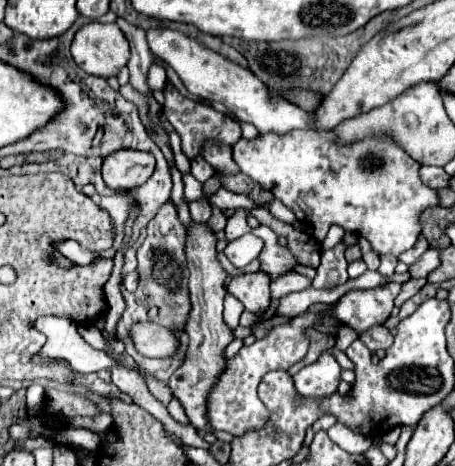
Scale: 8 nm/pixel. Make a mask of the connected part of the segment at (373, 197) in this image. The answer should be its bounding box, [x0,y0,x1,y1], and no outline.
[234,131,438,255]

